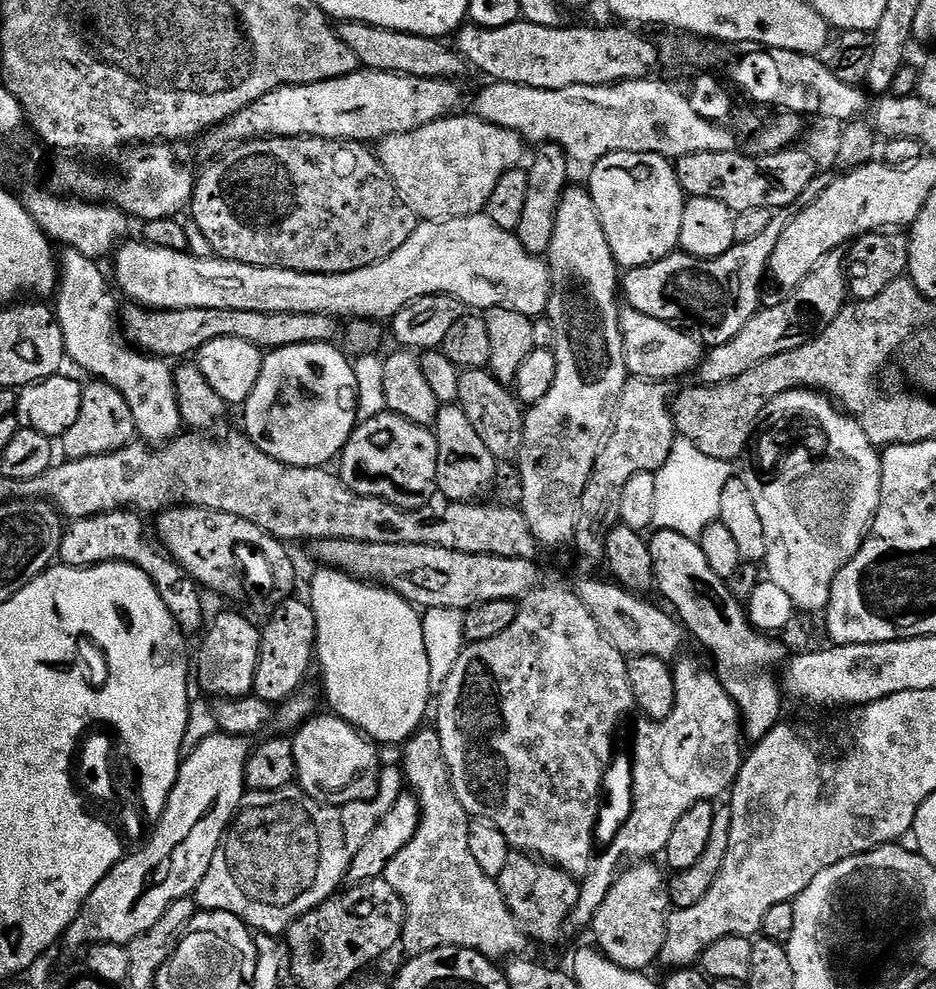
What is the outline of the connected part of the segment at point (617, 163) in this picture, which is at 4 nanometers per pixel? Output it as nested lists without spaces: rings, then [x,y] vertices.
[[[610,154],[591,165],[586,181],[610,254],[621,269],[645,268],[680,247],[686,197],[673,161],[658,154]]]

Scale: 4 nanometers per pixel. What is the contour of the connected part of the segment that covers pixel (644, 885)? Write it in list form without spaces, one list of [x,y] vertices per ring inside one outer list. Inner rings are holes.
[[[636,862],[628,869],[625,867],[610,886],[590,925],[595,947],[607,960],[631,972],[644,972],[659,961],[664,927],[670,915],[666,876],[652,864],[655,863]]]

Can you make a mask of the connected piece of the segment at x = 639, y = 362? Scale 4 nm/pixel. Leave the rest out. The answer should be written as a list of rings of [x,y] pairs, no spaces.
[[[630,307],[623,309],[620,333],[624,343],[624,357],[629,373],[638,380],[673,382],[687,372],[695,373],[705,355],[705,345],[691,331],[681,330],[677,325],[667,324],[658,318],[650,318]]]

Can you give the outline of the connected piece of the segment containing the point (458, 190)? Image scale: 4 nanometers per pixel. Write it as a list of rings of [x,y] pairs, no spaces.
[[[453,114],[443,120],[435,120],[414,132],[388,136],[379,141],[378,159],[386,174],[392,180],[394,190],[410,206],[417,218],[424,222],[442,224],[445,220],[461,220],[467,216],[479,216],[490,202],[490,194],[494,194],[494,186],[498,186],[502,176],[521,167],[520,159],[524,156],[525,141],[500,126],[486,124],[471,114]]]

